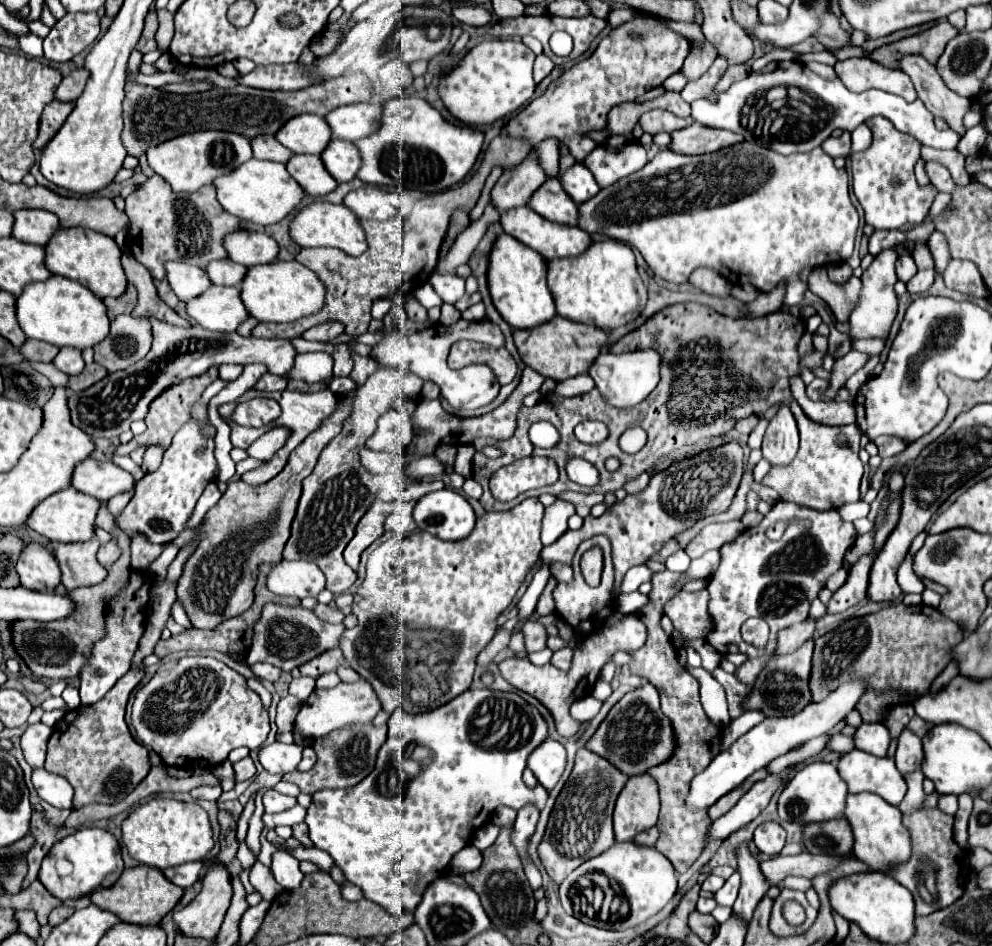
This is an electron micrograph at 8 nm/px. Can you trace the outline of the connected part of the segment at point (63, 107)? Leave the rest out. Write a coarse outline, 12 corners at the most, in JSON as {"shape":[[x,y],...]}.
{"shape":[[50,102],[40,118],[34,148],[44,144],[62,128],[72,112],[72,102]]}

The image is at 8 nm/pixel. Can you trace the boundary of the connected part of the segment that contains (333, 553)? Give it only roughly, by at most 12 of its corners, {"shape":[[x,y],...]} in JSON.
{"shape":[[378,368],[322,450],[284,548],[334,596],[356,582],[342,552],[380,492],[360,462],[376,420],[422,378]]}

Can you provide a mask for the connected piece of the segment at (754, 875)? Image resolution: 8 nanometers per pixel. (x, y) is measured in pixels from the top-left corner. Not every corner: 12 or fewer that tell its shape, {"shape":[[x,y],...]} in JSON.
{"shape":[[746,844],[738,848],[740,894],[732,910],[750,922],[770,886]]}

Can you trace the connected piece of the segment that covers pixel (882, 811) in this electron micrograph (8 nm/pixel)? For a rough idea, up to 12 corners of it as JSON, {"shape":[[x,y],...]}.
{"shape":[[850,794],[854,856],[890,874],[912,856],[902,812],[876,794]]}

